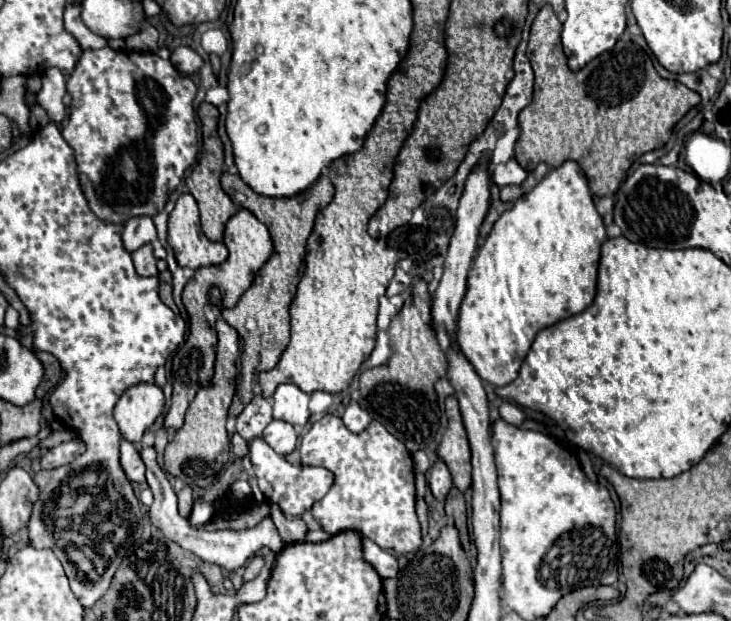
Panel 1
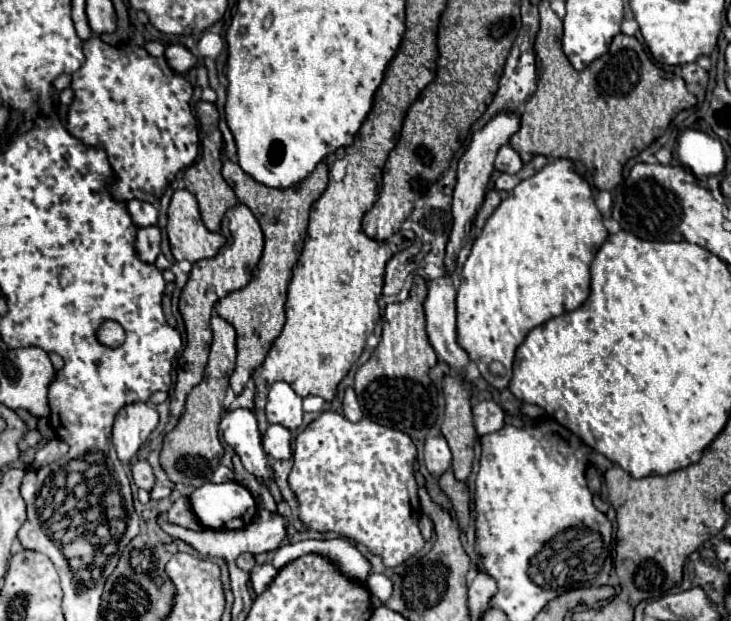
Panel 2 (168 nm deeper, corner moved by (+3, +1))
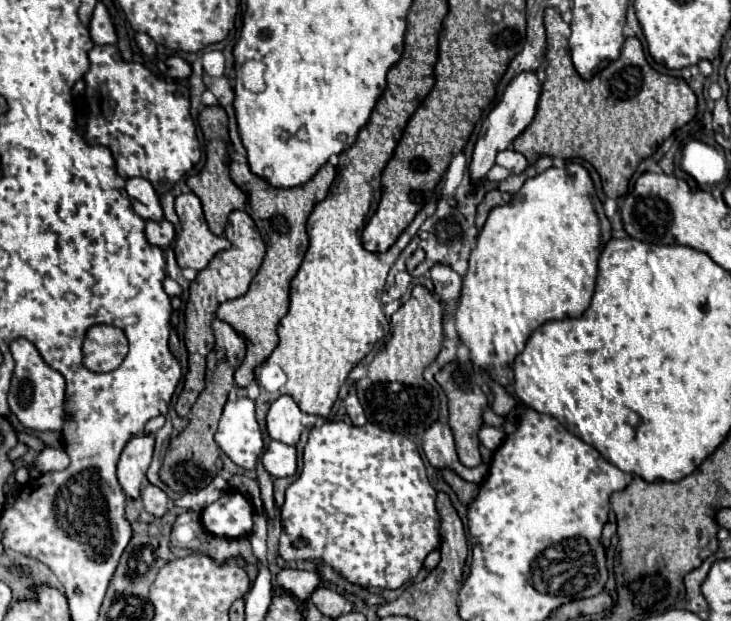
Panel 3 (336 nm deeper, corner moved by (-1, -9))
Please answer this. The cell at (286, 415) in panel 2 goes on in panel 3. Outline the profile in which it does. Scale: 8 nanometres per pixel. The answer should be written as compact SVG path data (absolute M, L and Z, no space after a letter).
M280 396L268 410L268 434L272 440L294 446L302 434L302 410L290 396Z

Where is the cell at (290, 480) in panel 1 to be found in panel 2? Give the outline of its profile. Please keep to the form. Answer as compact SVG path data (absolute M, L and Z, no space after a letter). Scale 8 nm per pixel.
M226 410L220 420L220 432L224 442L240 456L250 474L254 474L258 480L272 478L272 470L266 464L266 452L262 450L254 410Z

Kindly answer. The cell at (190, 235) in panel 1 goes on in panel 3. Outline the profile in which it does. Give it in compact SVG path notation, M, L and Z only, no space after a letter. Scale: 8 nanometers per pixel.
M180 194L176 198L176 214L182 222L182 232L178 234L174 246L180 268L202 270L220 250L230 248L226 238L214 236L208 230L196 194Z

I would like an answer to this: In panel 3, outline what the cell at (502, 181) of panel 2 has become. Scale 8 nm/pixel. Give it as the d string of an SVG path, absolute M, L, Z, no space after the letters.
M510 174L506 180L502 180L498 184L500 192L508 192L508 194L516 194L526 182L526 174Z

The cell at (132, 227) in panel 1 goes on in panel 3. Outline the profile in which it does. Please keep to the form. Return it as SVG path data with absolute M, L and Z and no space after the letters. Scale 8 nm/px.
M130 178L126 182L126 192L128 192L128 196L132 200L132 208L138 216L142 216L144 220L154 220L154 222L158 222L158 218L164 218L162 208L160 208L160 198L148 180Z

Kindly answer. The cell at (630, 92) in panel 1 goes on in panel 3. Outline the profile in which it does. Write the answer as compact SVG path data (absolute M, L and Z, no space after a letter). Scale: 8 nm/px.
M548 8L544 12L544 28L548 36L548 52L546 52L546 68L544 68L544 84L536 108L536 116L532 124L514 140L514 150L524 154L528 164L534 164L542 156L550 158L582 158L590 162L596 172L600 174L604 194L608 198L618 198L628 192L628 182L636 172L638 164L652 156L658 146L678 128L688 124L696 116L696 94L682 78L672 78L666 74L658 74L644 56L642 44L638 38L626 38L620 58L610 62L602 72L594 76L594 80L582 80L580 74L574 70L568 50L568 36L570 26L560 18L560 12Z

